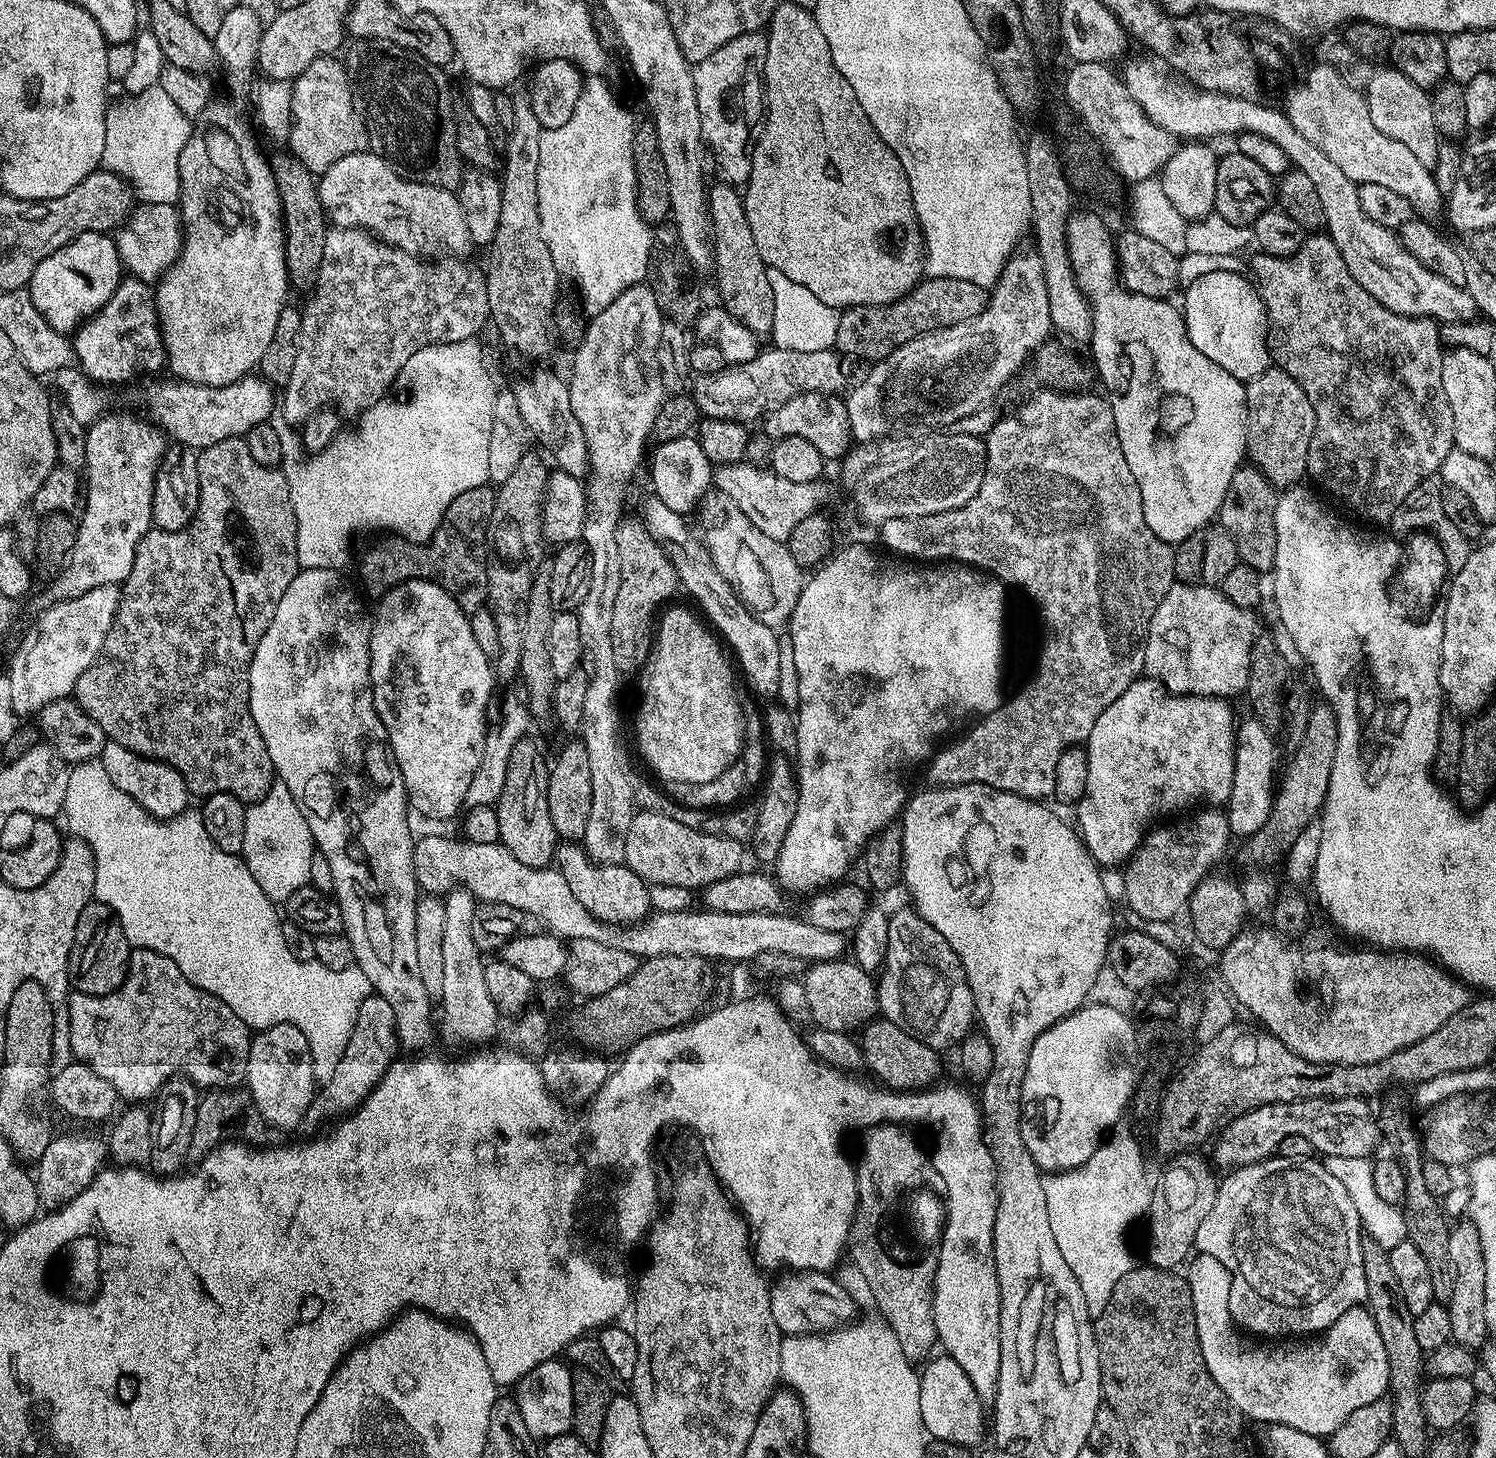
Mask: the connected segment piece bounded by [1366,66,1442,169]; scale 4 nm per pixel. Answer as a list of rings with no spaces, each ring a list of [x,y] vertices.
[[[1384,66],[1381,70],[1373,71],[1366,89],[1366,99],[1370,110],[1370,122],[1382,130],[1390,138],[1405,144],[1422,166],[1432,169],[1434,162],[1438,162],[1438,146],[1442,137],[1434,126],[1432,113],[1432,98],[1425,89],[1419,88],[1406,74],[1391,66]]]

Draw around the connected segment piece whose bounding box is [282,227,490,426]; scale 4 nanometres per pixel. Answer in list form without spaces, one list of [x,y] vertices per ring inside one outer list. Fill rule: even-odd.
[[[333,227],[331,230],[325,231],[324,234],[324,253],[322,254],[322,262],[320,263],[320,268],[316,271],[316,286],[314,289],[314,295],[312,301],[308,305],[303,305],[300,317],[302,318],[302,330],[300,331],[300,338],[298,340],[298,358],[294,358],[294,374],[290,374],[290,382],[286,385],[283,385],[282,392],[284,392],[284,416],[289,425],[300,426],[316,412],[321,409],[327,409],[329,406],[335,406],[341,413],[344,412],[353,412],[353,414],[359,414],[364,411],[365,408],[374,406],[378,403],[381,398],[388,394],[388,389],[391,388],[393,382],[396,381],[396,375],[402,370],[402,366],[406,366],[406,362],[419,348],[424,348],[428,344],[449,344],[450,342],[462,342],[463,340],[471,340],[473,338],[479,337],[481,334],[480,331],[484,328],[484,323],[487,325],[490,320],[490,302],[488,301],[488,281],[483,275],[480,276],[472,268],[463,268],[460,265],[460,262],[452,262],[456,264],[440,264],[437,268],[431,268],[431,263],[421,262],[413,253],[411,252],[401,252],[398,248],[393,248],[383,242],[377,242],[369,233],[363,230],[349,230],[347,228],[337,228]]]

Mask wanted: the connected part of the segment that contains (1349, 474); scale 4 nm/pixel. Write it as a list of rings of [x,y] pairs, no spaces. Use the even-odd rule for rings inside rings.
[[[1327,234],[1305,235],[1303,246],[1292,256],[1271,256],[1262,251],[1257,251],[1255,255],[1250,260],[1250,272],[1252,268],[1251,275],[1268,315],[1268,351],[1271,363],[1290,374],[1290,378],[1294,378],[1294,382],[1298,382],[1298,386],[1306,390],[1310,406],[1314,406],[1316,425],[1314,438],[1310,438],[1307,475],[1313,476],[1330,495],[1349,504],[1358,515],[1365,516],[1368,520],[1391,521],[1394,510],[1402,506],[1406,494],[1410,494],[1410,490],[1414,490],[1414,486],[1418,486],[1423,480],[1435,477],[1446,454],[1452,452],[1454,447],[1454,414],[1450,414],[1450,402],[1446,402],[1446,390],[1442,390],[1440,324],[1430,317],[1406,317],[1382,306],[1347,272],[1338,246]]]

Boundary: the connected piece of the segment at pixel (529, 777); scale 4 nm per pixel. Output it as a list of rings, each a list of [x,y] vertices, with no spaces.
[[[532,738],[518,742],[514,754],[510,756],[510,770],[506,772],[506,786],[494,805],[498,814],[498,830],[500,843],[518,862],[526,862],[526,866],[546,868],[553,863],[558,847],[558,837],[554,830],[554,822],[550,818],[548,805],[548,770],[550,764],[540,753],[538,745]]]

